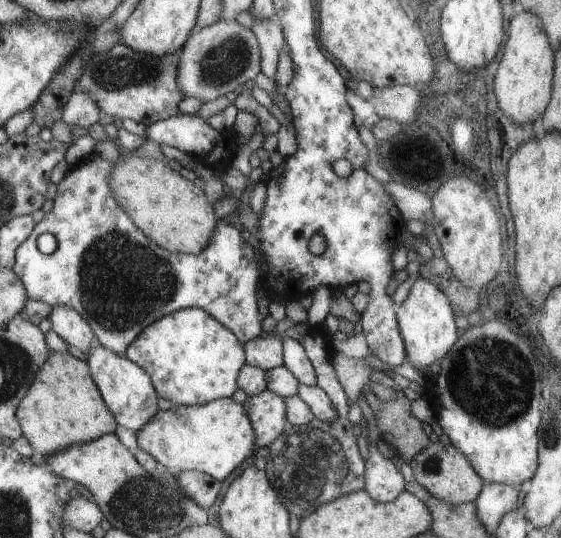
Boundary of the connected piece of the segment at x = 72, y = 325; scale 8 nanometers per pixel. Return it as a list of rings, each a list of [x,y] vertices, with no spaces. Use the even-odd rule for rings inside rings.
[[[68,305],[51,306],[50,314],[46,319],[51,323],[51,329],[67,345],[77,347],[83,353],[95,347],[93,330],[72,307]]]

